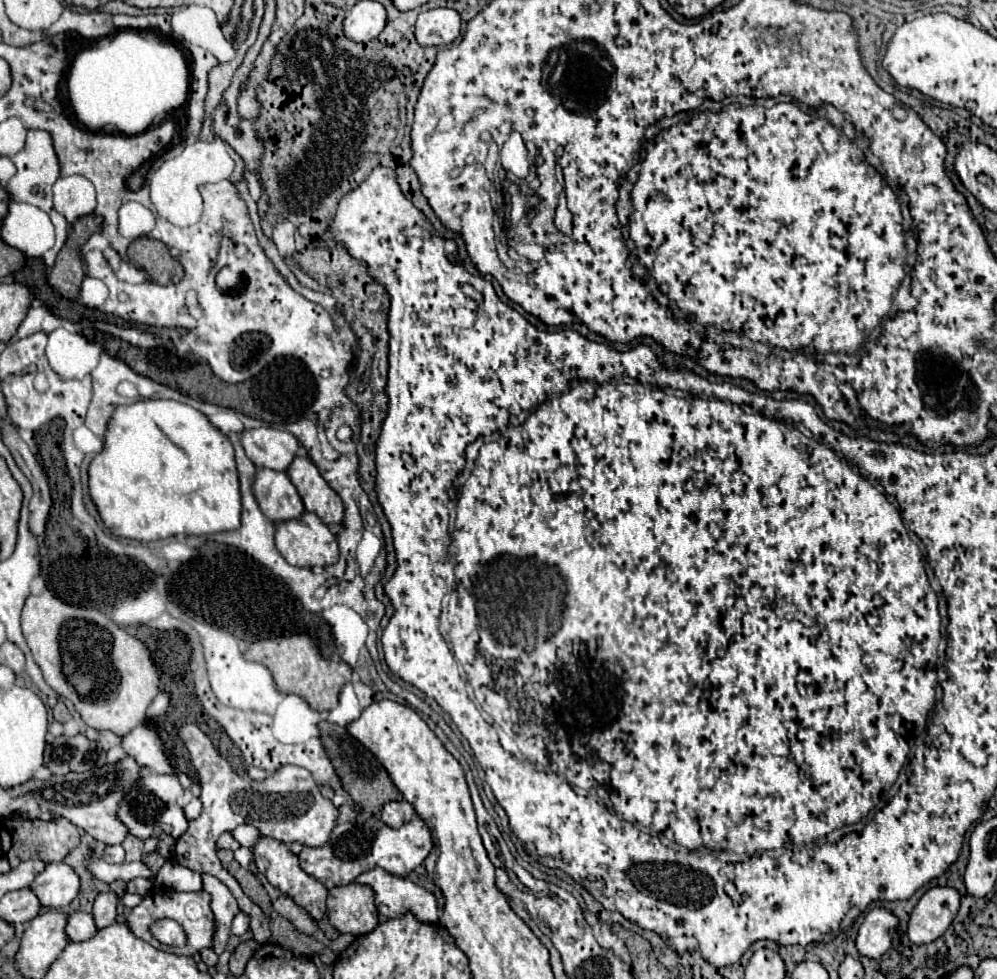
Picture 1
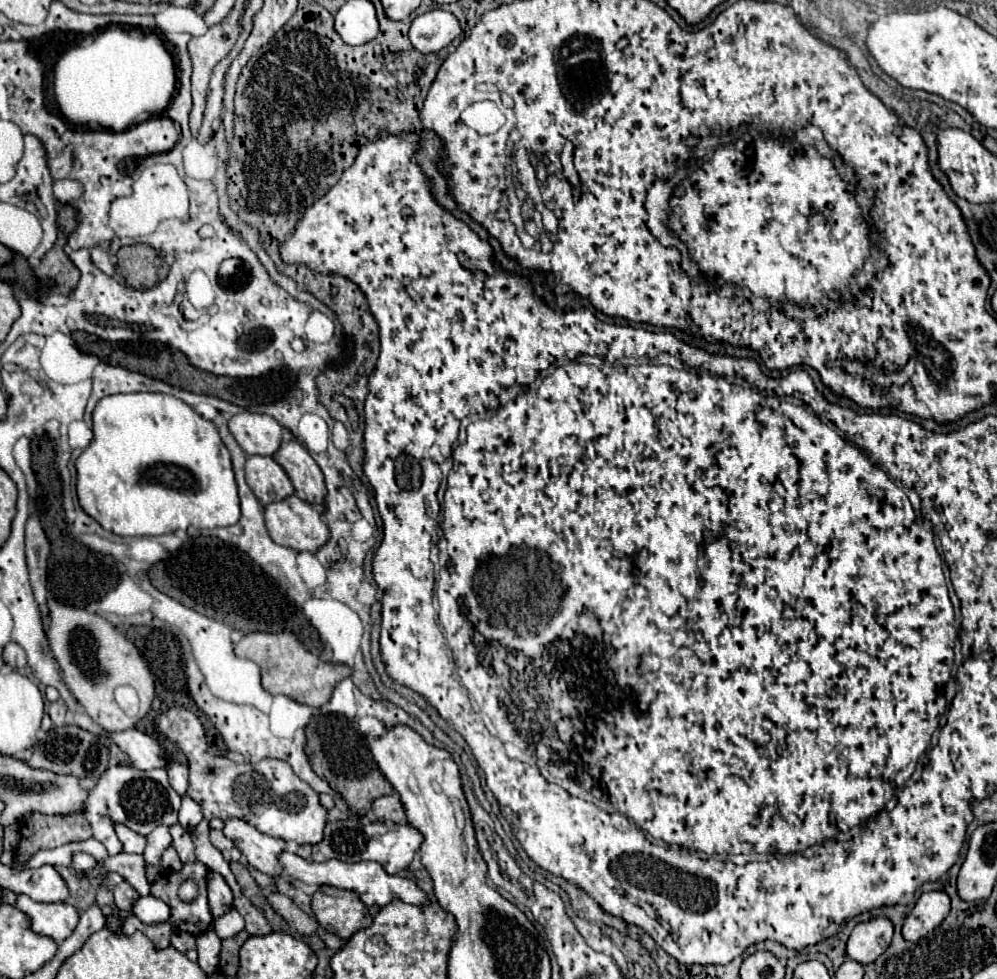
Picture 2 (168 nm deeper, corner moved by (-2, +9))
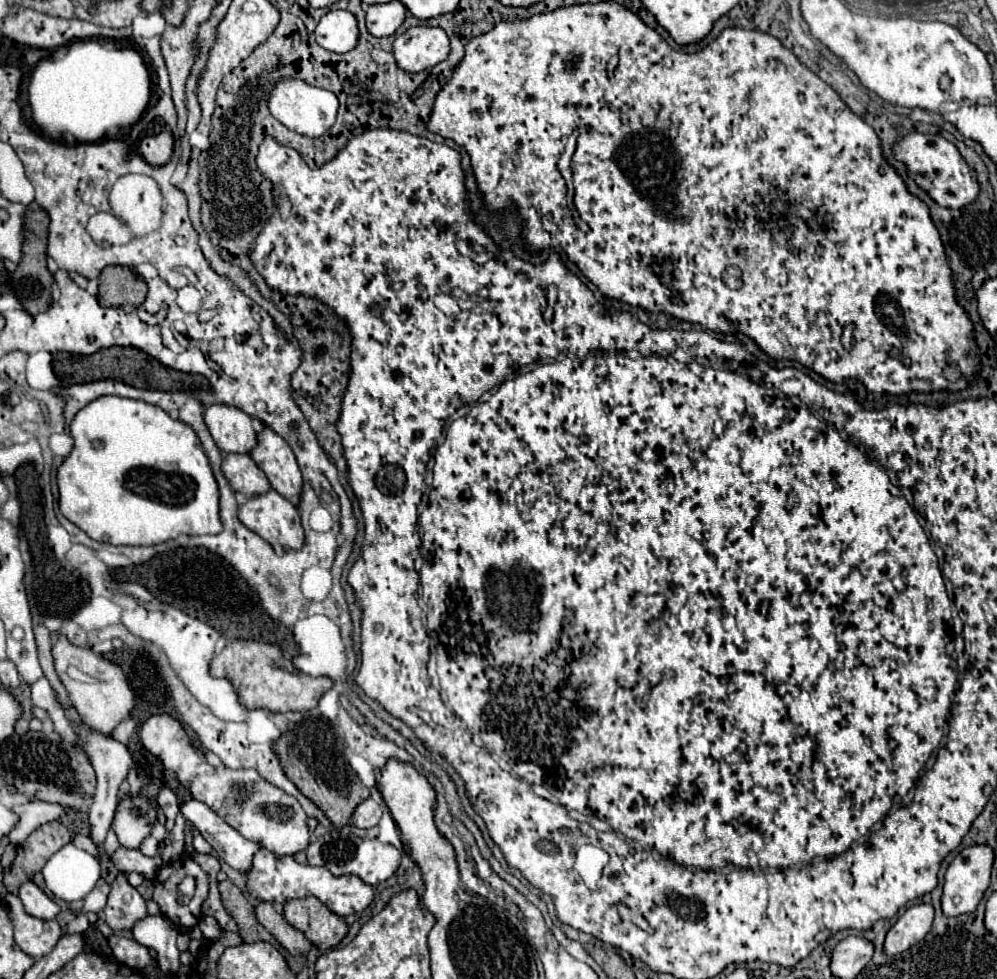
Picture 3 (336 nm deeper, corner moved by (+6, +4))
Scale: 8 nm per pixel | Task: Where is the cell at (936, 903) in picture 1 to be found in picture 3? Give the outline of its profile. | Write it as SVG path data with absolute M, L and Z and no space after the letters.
M915 904L905 910L905 914L897 920L897 924L887 932L885 938L885 952L887 954L901 954L931 930L933 924L933 906L931 904Z

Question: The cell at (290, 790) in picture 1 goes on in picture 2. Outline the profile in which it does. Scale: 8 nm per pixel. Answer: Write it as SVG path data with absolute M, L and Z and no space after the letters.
M171 707L169 711L161 713L155 721L155 731L171 739L187 757L189 763L189 797L197 801L203 809L203 821L191 831L195 843L195 857L211 871L223 875L225 883L233 891L233 909L237 909L245 919L245 931L249 935L267 935L271 931L269 921L263 917L259 909L241 893L235 875L229 869L229 863L223 859L221 853L215 853L215 847L209 841L209 821L213 817L219 819L243 819L249 821L261 833L283 841L297 841L299 845L315 845L323 839L323 829L327 821L327 811L319 805L319 795L301 781L289 763L279 759L263 759L259 763L233 763L225 757L215 757L205 751L205 731L201 721L195 713L183 707Z

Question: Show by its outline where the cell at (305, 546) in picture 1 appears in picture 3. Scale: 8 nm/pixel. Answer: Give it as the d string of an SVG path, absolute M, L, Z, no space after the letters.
M269 490L267 494L261 494L261 496L253 496L245 504L241 504L239 506L239 520L249 530L259 534L265 542L269 542L271 546L279 544L283 548L299 550L305 544L305 532L303 532L303 526L301 526L299 510L287 498L277 494L275 490Z

